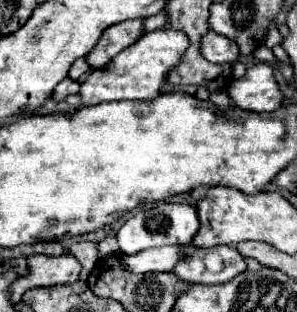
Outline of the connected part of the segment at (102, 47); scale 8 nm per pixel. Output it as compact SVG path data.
M130 19L118 25L112 25L110 29L106 29L96 45L96 49L92 49L88 53L88 63L92 69L104 67L114 55L118 55L120 51L124 51L126 47L130 47L132 43L136 43L142 35L144 35L144 19Z

